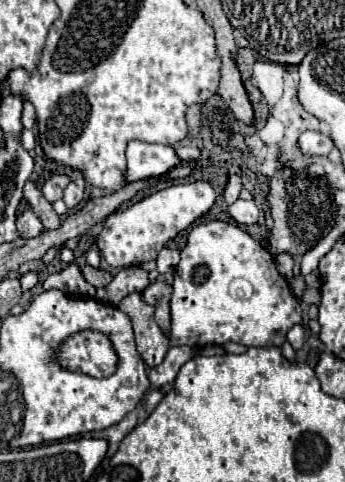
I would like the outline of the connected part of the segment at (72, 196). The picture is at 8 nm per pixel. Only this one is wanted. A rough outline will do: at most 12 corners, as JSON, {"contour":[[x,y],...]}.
{"contour":[[70,182],[64,190],[68,208],[74,208],[84,198],[84,188]]}

